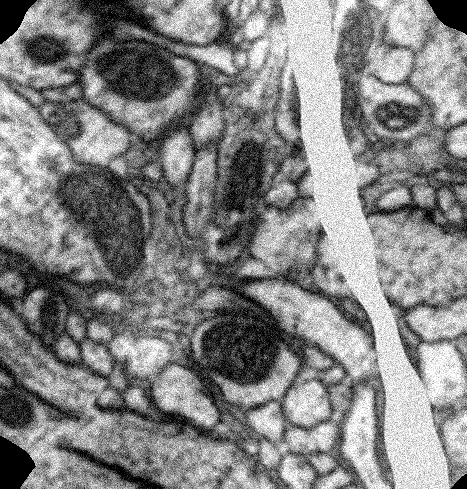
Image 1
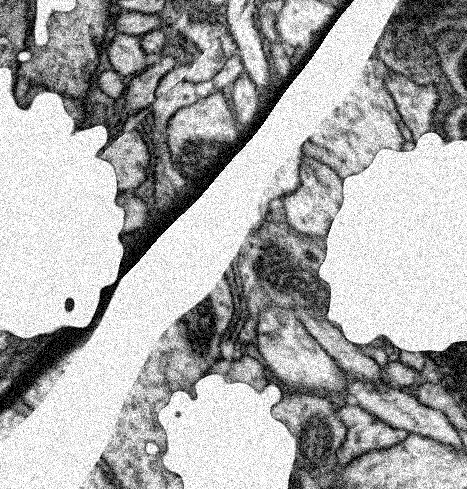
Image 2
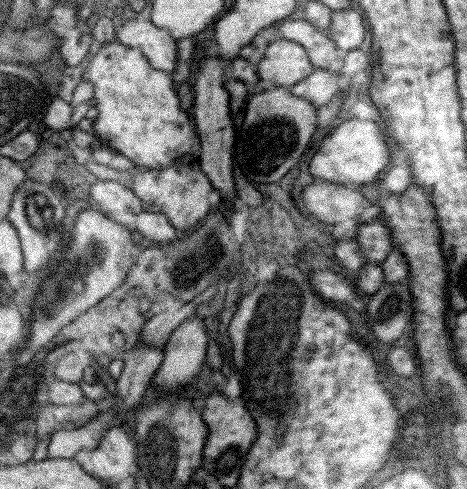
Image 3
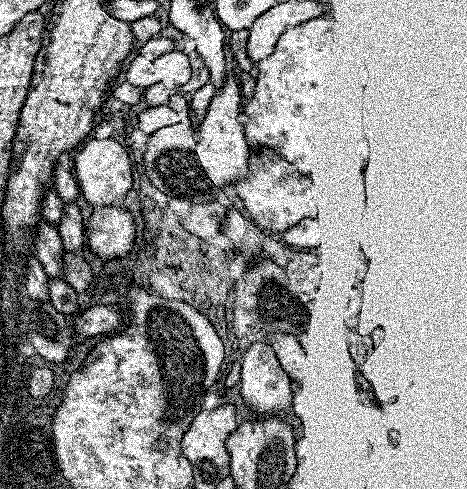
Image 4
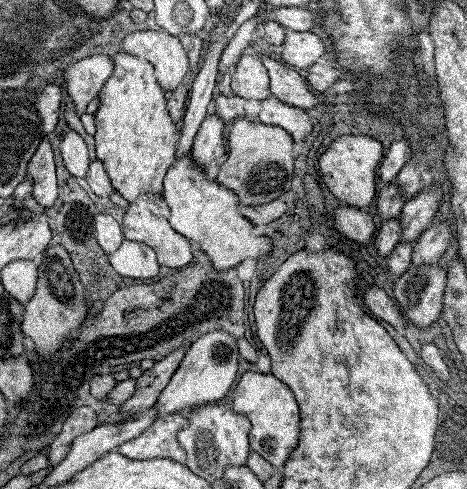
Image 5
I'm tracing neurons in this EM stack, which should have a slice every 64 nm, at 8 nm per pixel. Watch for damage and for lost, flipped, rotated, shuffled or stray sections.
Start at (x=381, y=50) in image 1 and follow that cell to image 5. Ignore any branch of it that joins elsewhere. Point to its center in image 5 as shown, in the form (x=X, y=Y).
(x=20, y=277)

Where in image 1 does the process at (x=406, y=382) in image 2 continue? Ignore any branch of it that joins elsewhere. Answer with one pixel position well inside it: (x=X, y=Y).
(x=257, y=25)

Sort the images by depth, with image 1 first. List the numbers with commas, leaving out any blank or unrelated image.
1, 3, 4, 2, 5

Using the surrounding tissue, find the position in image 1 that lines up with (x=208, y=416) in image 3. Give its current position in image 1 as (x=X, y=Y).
(x=118, y=133)

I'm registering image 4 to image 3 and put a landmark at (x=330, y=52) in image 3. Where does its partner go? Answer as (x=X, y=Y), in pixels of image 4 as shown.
(x=159, y=88)

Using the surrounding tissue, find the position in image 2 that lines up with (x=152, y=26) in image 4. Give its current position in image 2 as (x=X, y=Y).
(x=162, y=39)

